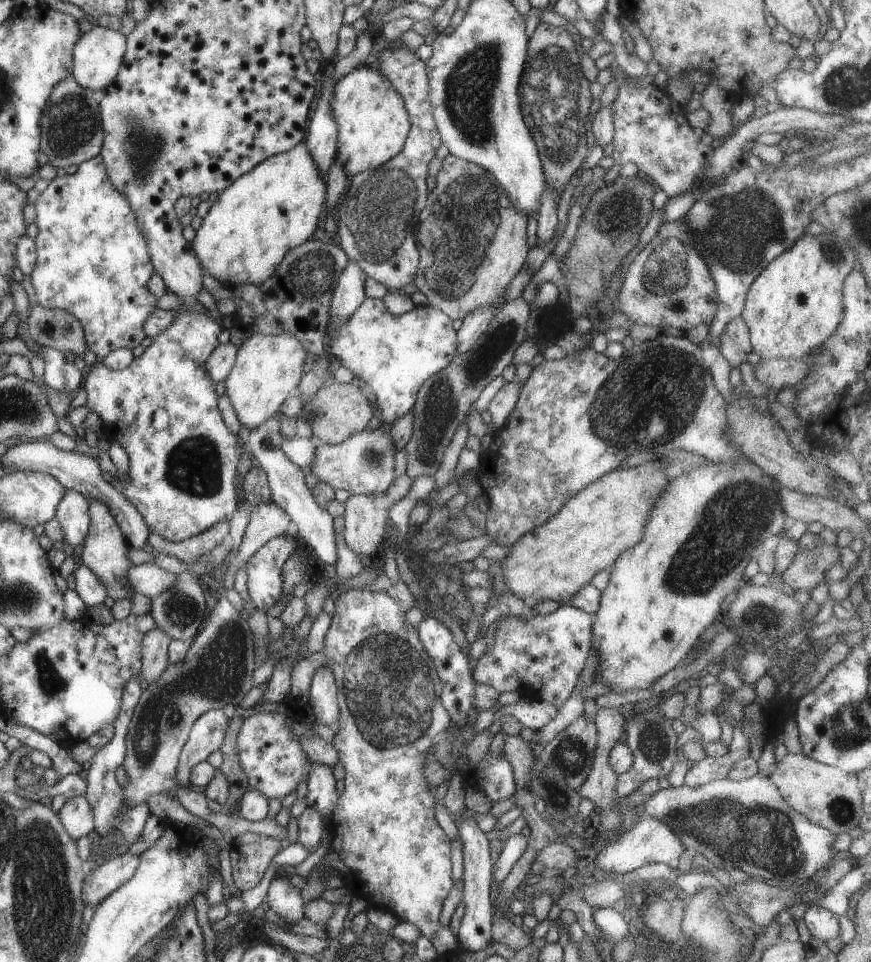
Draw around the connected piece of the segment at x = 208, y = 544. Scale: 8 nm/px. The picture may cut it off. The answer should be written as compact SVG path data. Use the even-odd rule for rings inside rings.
M221 520L215 522L209 530L203 530L201 534L186 538L178 543L169 542L159 534L148 531L146 542L150 544L154 554L166 553L172 555L187 564L195 564L219 545L228 535L228 522Z

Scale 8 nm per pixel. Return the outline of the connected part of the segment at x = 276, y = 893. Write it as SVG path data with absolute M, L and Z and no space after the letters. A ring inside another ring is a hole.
M276 875L269 884L264 902L287 924L295 926L297 921L303 919L303 900L299 890L289 885L288 878Z

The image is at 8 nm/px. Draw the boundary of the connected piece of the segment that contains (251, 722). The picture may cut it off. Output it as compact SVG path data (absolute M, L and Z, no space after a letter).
M277 712L245 714L237 734L237 755L248 787L261 792L267 800L277 798L281 801L286 795L295 792L298 782L307 778L313 768L298 738L289 728L290 720L294 720L290 714Z

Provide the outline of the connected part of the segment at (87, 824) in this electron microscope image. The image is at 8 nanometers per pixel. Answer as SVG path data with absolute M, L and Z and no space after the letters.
M78 795L65 800L57 812L63 830L73 840L93 831L93 816L91 806L84 795Z

